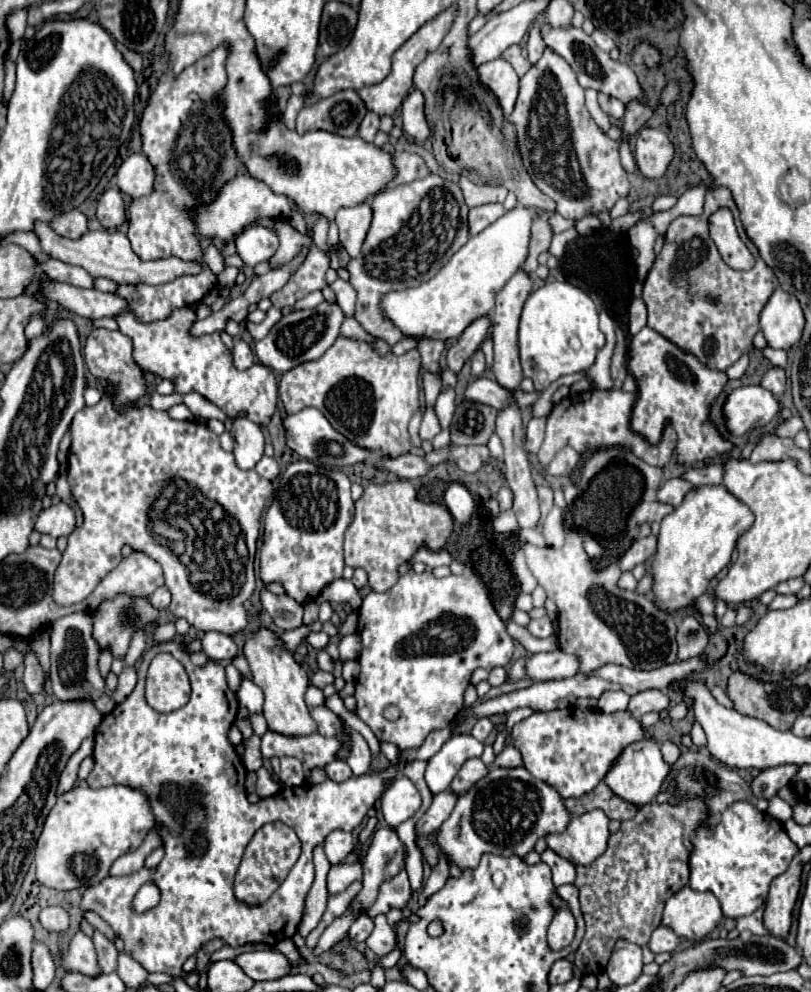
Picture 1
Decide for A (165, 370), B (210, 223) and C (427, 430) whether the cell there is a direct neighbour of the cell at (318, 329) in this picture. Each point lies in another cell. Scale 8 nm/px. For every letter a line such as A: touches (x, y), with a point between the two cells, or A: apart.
A: touches (268, 367)
B: apart
C: apart

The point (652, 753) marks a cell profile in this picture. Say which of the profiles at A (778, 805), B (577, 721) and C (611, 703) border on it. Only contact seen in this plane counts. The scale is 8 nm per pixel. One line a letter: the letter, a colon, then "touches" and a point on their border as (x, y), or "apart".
A: apart
B: touches (621, 753)
C: apart

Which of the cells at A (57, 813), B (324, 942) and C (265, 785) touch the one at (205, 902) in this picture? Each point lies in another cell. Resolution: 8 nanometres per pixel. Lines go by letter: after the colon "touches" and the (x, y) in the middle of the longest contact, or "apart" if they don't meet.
A: touches (132, 789)
B: apart
C: touches (272, 795)

